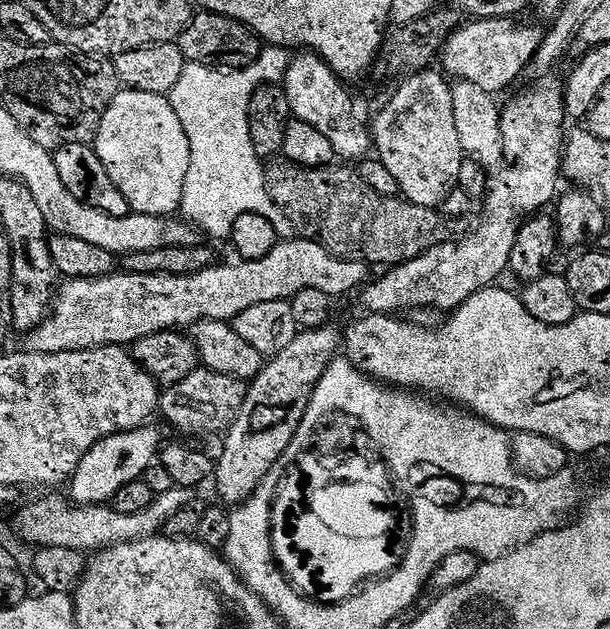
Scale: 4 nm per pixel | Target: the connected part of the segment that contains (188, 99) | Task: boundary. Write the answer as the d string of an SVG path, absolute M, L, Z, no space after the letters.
M266 46L246 68L219 70L208 68L205 64L187 63L186 69L180 74L180 78L168 94L168 99L186 135L190 151L180 205L181 219L187 225L195 229L198 227L200 231L207 232L210 236L226 238L229 237L236 218L244 214L267 218L275 215L273 202L269 200L268 191L265 189L266 172L264 167L262 168L263 161L254 153L248 130L248 102L257 88L281 85L286 79L291 59L291 53L287 49Z

